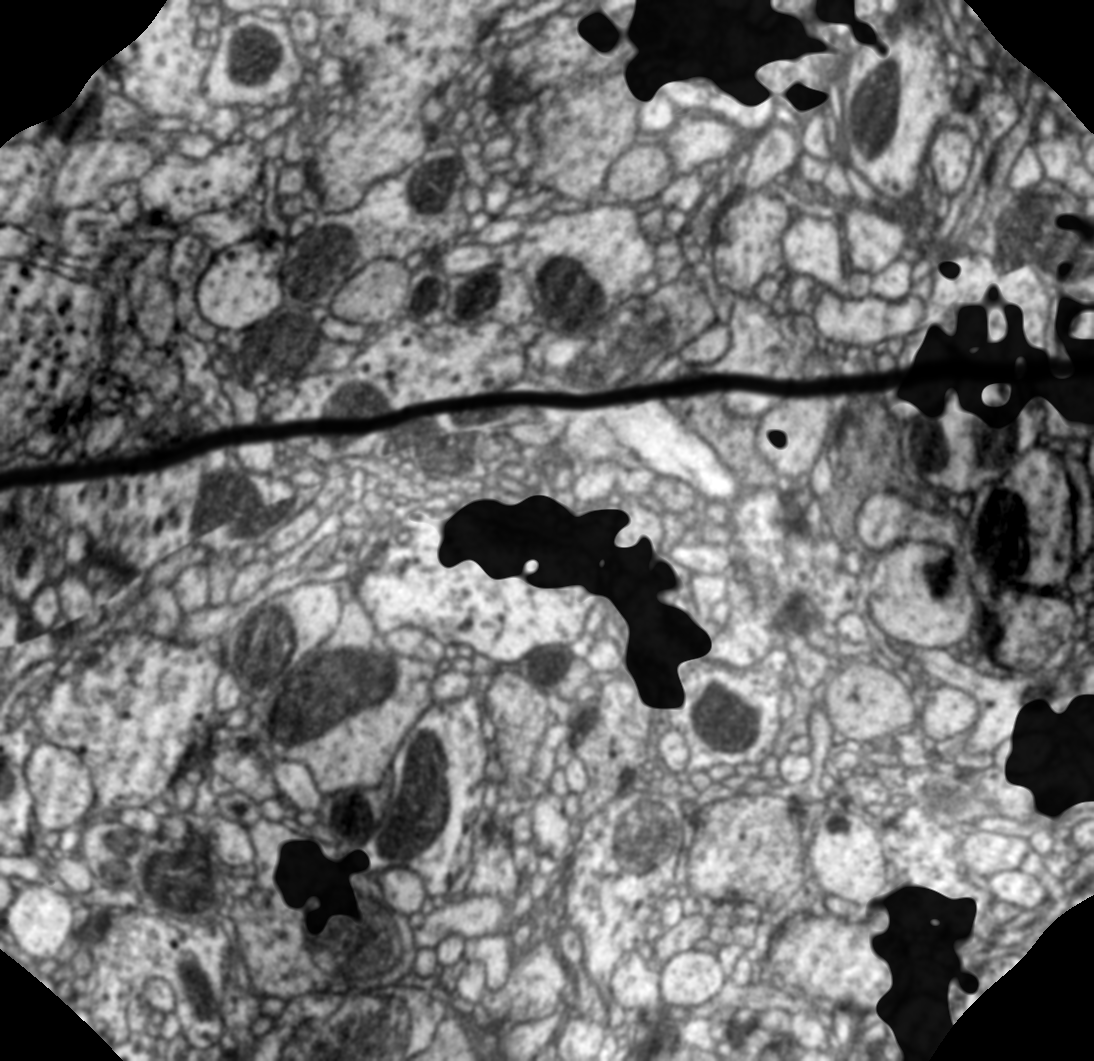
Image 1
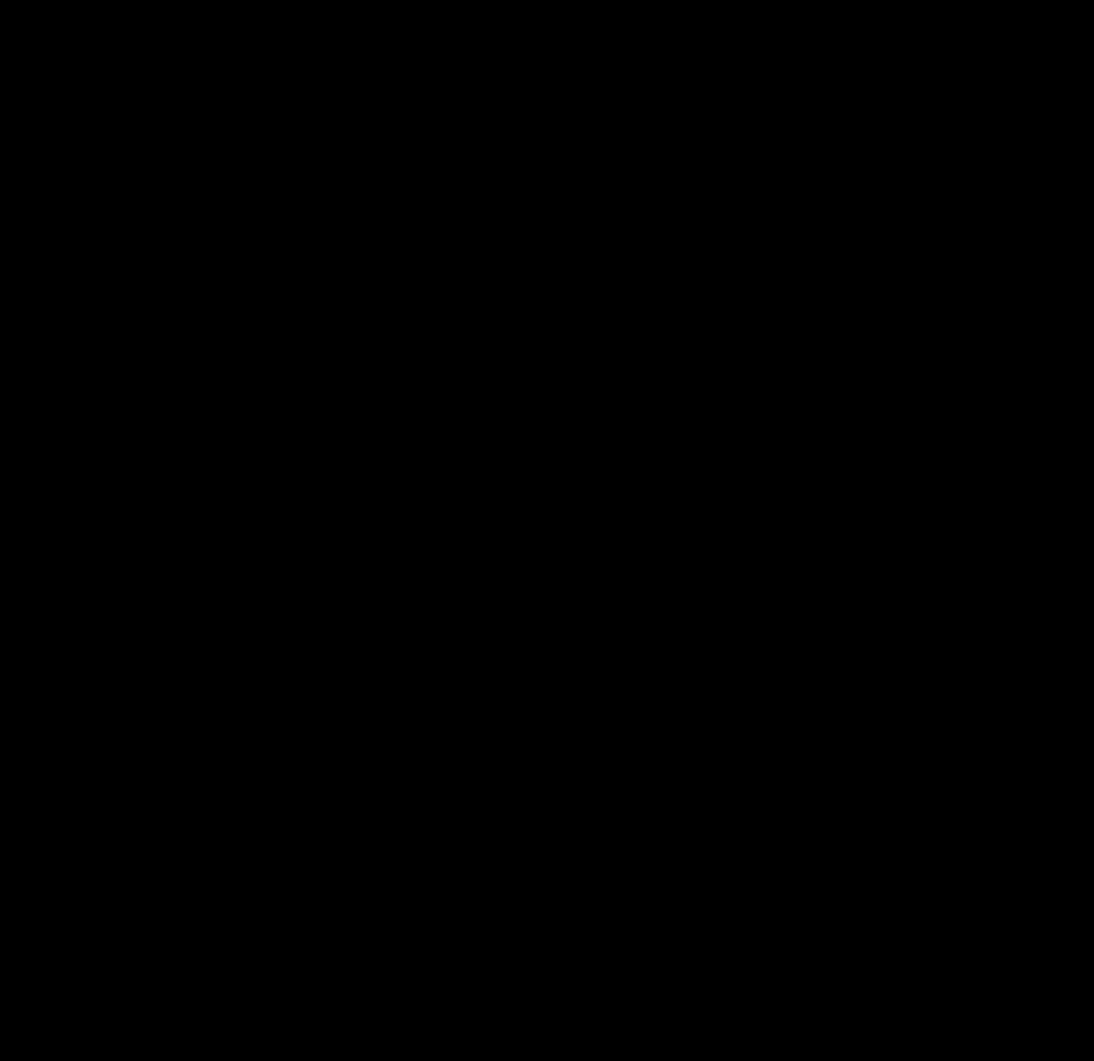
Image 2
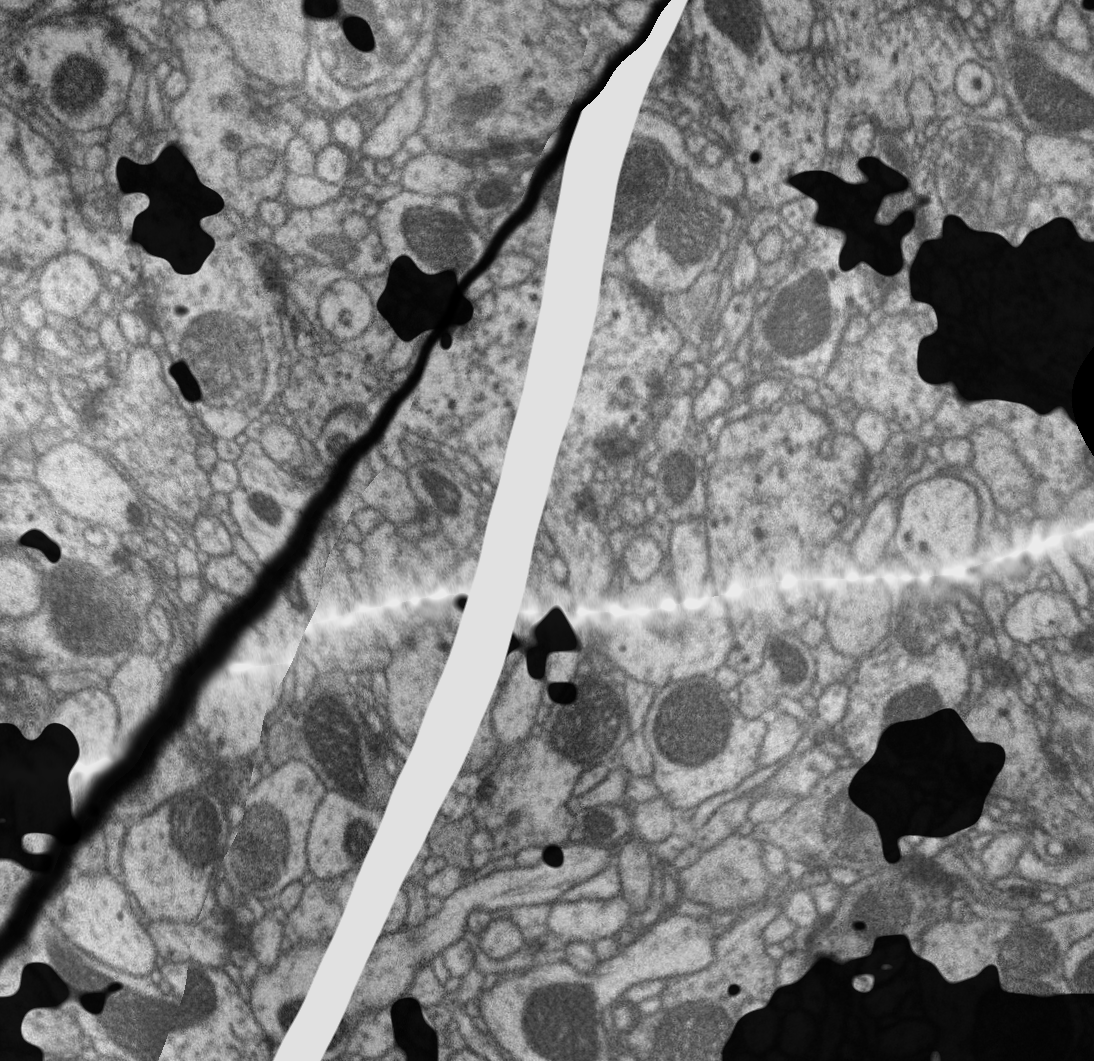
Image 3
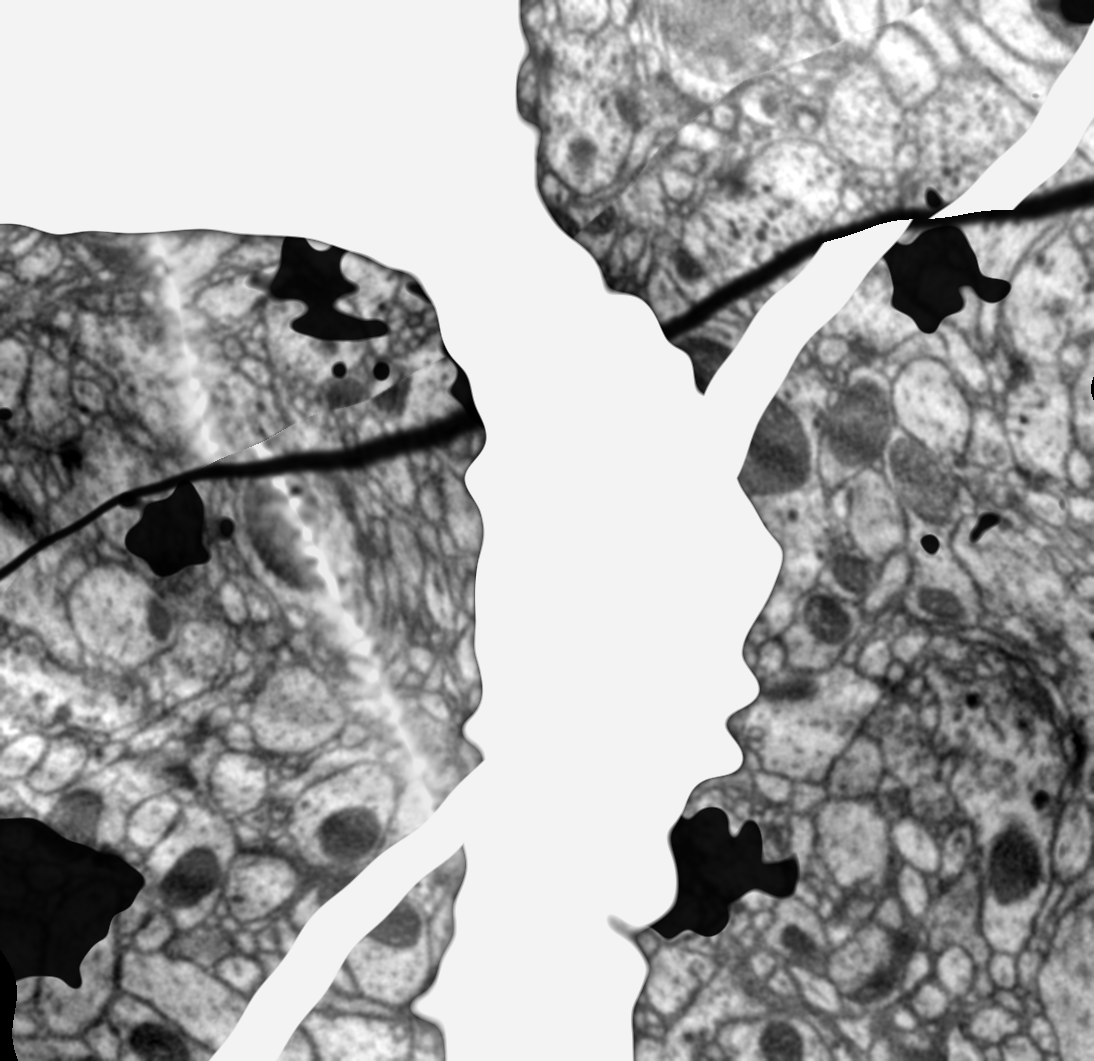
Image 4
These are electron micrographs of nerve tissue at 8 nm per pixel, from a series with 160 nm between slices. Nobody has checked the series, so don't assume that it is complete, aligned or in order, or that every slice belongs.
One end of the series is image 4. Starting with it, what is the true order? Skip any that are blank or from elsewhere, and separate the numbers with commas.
4, 1, 3

